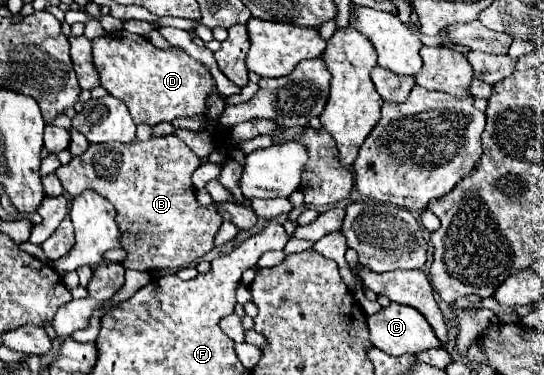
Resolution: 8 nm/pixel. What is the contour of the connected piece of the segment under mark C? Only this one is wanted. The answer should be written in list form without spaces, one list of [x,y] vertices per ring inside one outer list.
[[[390,302],[390,306],[386,306],[380,312],[368,316],[366,326],[368,326],[368,332],[370,332],[370,344],[380,348],[382,352],[386,352],[390,356],[416,354],[416,352],[430,350],[430,348],[440,348],[438,338],[434,336],[434,330],[426,322],[426,318],[410,306],[400,306],[400,304]]]

